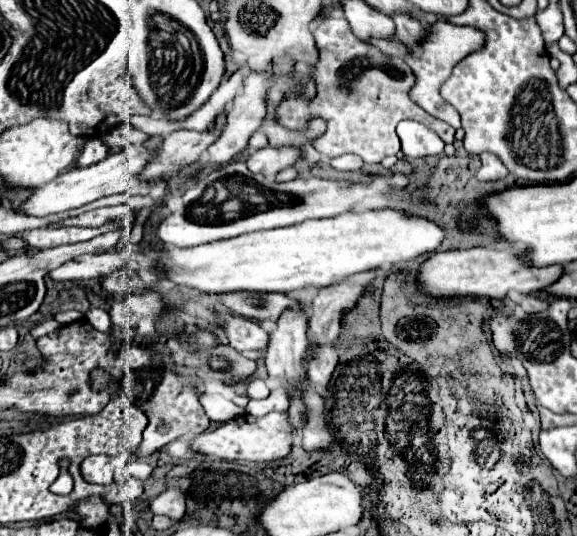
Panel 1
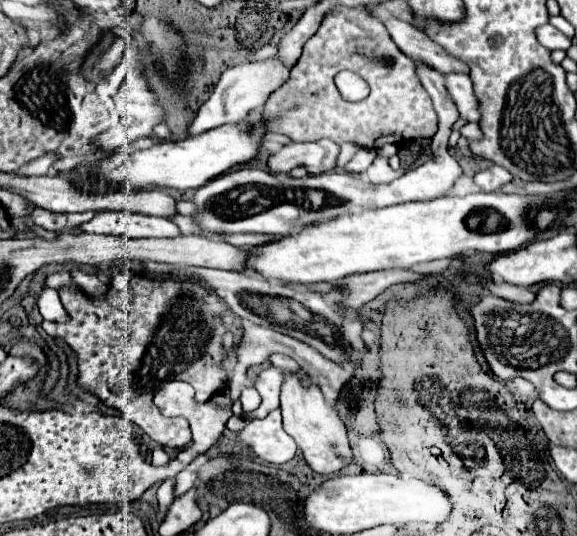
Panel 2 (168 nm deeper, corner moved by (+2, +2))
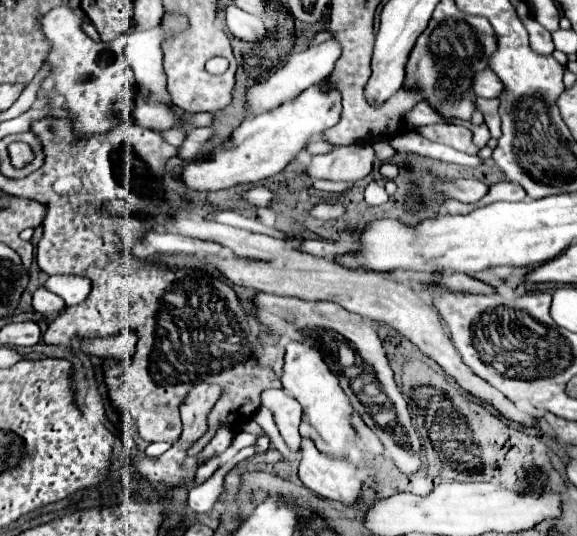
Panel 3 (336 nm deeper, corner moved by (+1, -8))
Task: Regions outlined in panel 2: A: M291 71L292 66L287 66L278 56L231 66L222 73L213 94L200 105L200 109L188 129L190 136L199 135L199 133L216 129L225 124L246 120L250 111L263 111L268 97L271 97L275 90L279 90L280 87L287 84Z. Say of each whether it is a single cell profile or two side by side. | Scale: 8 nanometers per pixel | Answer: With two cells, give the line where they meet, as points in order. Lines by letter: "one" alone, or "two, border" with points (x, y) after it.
A: one

